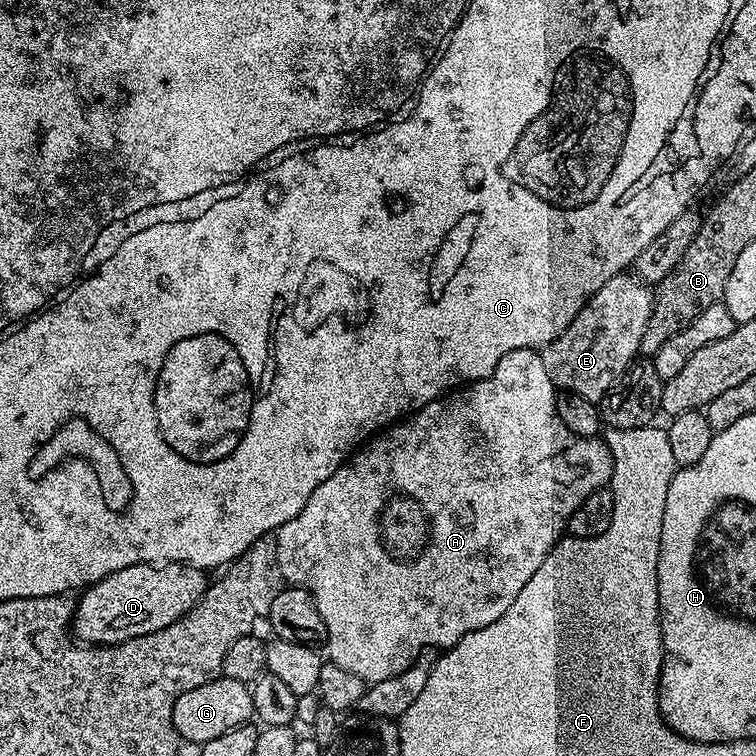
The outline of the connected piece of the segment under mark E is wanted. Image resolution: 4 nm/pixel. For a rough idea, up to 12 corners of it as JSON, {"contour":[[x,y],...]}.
{"contour":[[610,278],[542,349],[557,389],[597,402],[637,359],[653,289]]}

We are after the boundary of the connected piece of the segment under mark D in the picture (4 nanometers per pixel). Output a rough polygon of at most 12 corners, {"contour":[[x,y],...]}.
{"contour":[[135,564],[83,589],[109,645],[170,626],[210,583],[192,564]]}

